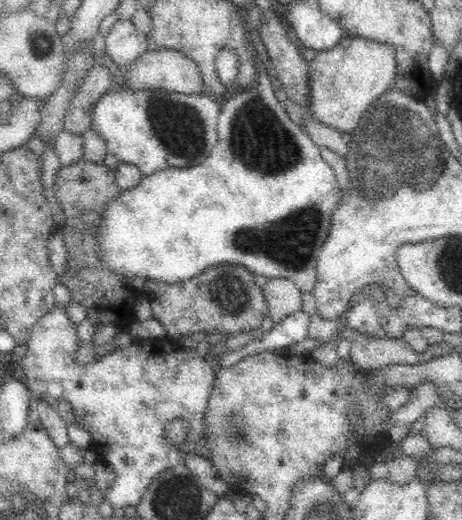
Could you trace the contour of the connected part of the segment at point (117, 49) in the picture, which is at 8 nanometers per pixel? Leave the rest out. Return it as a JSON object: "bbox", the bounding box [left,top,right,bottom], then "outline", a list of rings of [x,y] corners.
{"bbox":[104,19,148,68],"outline":[[[119,19],[104,36],[106,52],[119,68],[148,50],[147,38],[138,31],[132,19]]]}

